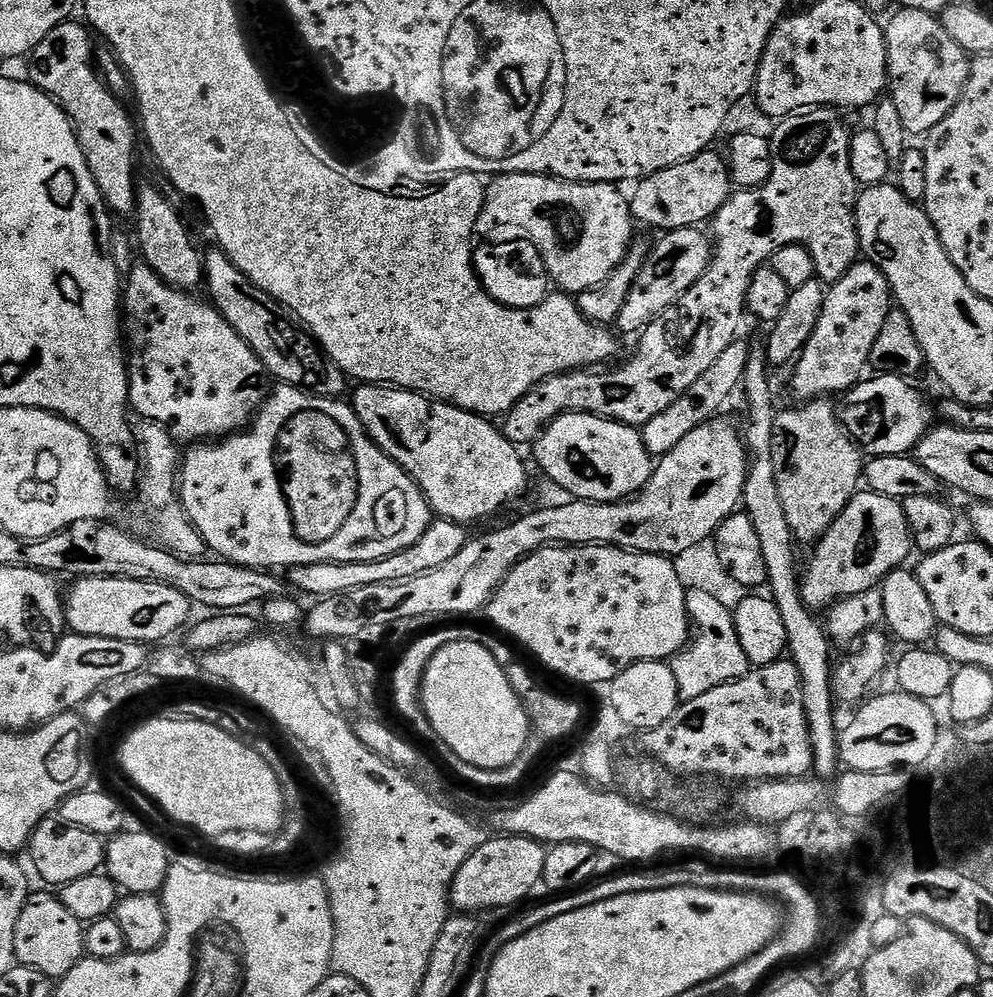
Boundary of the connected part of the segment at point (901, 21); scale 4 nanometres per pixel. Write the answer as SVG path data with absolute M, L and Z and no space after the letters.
M906 7L899 11L884 28L890 99L898 108L906 132L913 137L923 137L964 97L970 56L954 38L950 38L950 34L946 34L933 13Z

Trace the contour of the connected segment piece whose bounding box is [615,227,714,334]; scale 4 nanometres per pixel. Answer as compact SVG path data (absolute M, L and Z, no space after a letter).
M699 227L679 228L659 238L656 249L649 251L638 278L634 278L634 286L630 286L630 294L626 294L626 306L622 306L622 314L616 319L615 327L624 332L643 332L667 308L674 307L712 263L713 241L709 233Z

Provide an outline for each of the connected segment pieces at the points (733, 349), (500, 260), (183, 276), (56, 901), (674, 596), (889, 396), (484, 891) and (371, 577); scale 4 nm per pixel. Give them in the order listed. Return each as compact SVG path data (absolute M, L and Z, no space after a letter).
M737 338L731 346L722 350L718 362L714 362L714 366L710 366L710 370L706 370L706 374L702 374L702 378L698 378L698 382L694 382L694 386L690 386L690 390L686 390L686 394L682 394L682 398L678 398L674 406L670 406L670 410L662 410L658 418L650 418L650 422L642 426L644 445L652 457L659 458L670 454L670 450L674 450L674 446L678 446L678 442L682 442L682 438L690 434L690 430L698 430L698 426L707 424L721 415L720 407L724 404L724 396L741 387L749 347L749 341Z
M510 240L488 242L482 248L477 247L473 255L473 264L484 289L500 304L508 308L532 308L547 299L550 290L550 277L545 270L541 252L528 240Z
M141 187L136 193L136 240L140 243L143 263L155 270L172 288L196 290L204 284L204 262L201 249L192 245L192 236L176 208L156 188Z
M33 895L18 918L18 930L14 930L16 959L42 974L63 978L70 970L74 970L76 964L85 959L85 931L85 925L74 914L70 914L70 910L66 910L59 895Z
M585 544L582 548L567 546L553 546L539 548L531 552L522 562L518 562L510 570L510 574L500 583L498 591L492 593L488 601L486 615L501 628L508 636L513 636L524 648L529 648L546 667L576 684L604 684L607 685L615 676L622 674L631 664L646 662L647 660L671 661L676 653L684 649L690 639L690 621L686 610L688 593L679 581L678 571L673 561L666 556L655 556L645 552L628 552L625 548L609 548L607 544Z
M892 373L876 375L876 378L863 379L855 387L848 390L845 395L846 402L840 410L841 424L848 431L848 435L869 457L903 456L911 453L920 440L933 427L934 414L925 398L909 384L905 377L896 376Z
M501 835L491 838L480 844L452 878L448 898L451 907L459 913L478 914L480 910L512 906L542 882L548 851L545 845L527 836Z
M443 518L433 519L431 526L406 550L393 556L387 556L374 562L346 562L345 564L307 564L297 568L289 568L286 580L300 592L305 592L311 598L333 596L346 590L358 590L358 586L374 586L375 584L400 584L415 576L426 574L430 570L438 570L438 566L446 566L458 555L458 550L466 546L470 539L467 527L453 520Z

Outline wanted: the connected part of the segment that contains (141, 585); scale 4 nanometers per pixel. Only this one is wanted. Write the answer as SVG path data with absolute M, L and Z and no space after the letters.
M85 576L73 584L76 585L66 592L66 624L78 636L133 640L152 646L155 640L174 635L188 620L189 600L178 590L158 582Z

